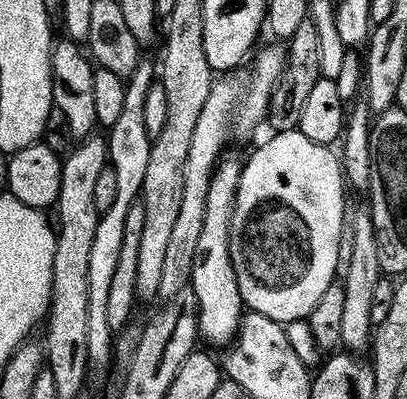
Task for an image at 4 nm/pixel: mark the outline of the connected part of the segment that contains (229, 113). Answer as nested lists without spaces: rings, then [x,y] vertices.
[[[276,46],[265,50],[257,49],[254,54],[256,63],[252,66],[252,75],[248,78],[248,87],[243,90],[236,76],[220,76],[213,81],[210,96],[202,104],[198,124],[194,124],[194,137],[190,140],[190,152],[186,156],[186,172],[182,176],[182,205],[178,212],[174,229],[170,235],[170,244],[166,247],[166,260],[162,264],[162,282],[159,297],[172,300],[180,289],[187,287],[192,273],[194,248],[198,248],[198,235],[202,232],[202,216],[206,216],[206,192],[210,188],[212,171],[225,153],[224,145],[237,126],[240,130],[252,130],[261,121],[265,121],[272,90],[284,72],[285,51]]]

